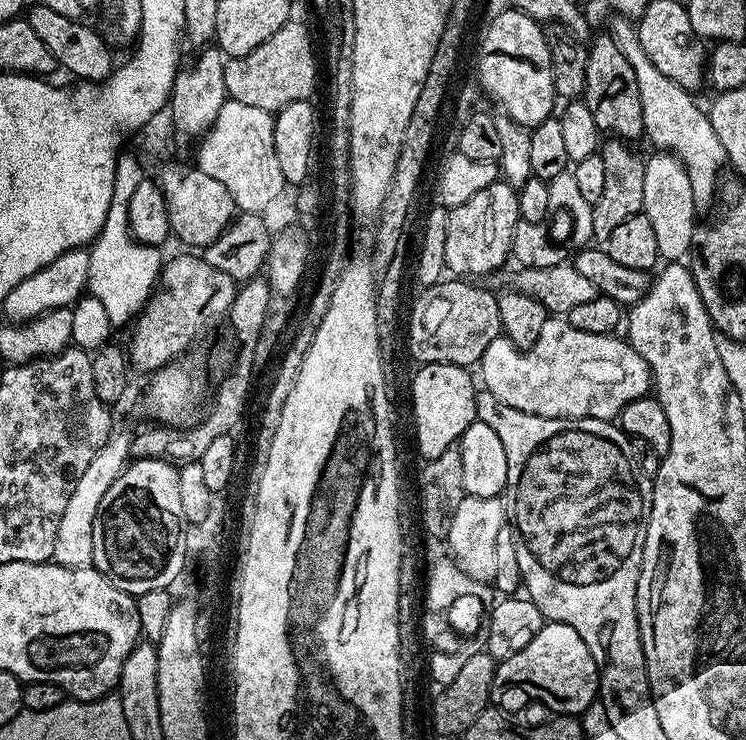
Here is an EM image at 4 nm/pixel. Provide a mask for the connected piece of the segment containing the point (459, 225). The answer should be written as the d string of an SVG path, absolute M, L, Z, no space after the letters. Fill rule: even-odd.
M497 178L486 190L478 190L478 194L462 202L462 206L451 209L446 226L445 269L456 278L480 278L487 272L496 272L512 256L512 239L514 226L520 221L520 197L517 189L507 180Z

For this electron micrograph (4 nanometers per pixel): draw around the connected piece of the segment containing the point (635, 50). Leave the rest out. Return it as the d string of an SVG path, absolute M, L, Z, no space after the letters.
M613 15L610 35L613 42L622 50L624 57L634 66L634 78L638 78L638 94L642 94L642 122L644 136L653 144L653 149L671 152L684 163L686 174L690 178L690 190L694 190L694 202L697 209L711 209L718 196L718 185L721 183L720 171L726 168L728 155L722 150L718 134L710 122L707 111L695 104L693 93L687 92L678 82L670 82L642 50L638 42L635 23L629 17Z

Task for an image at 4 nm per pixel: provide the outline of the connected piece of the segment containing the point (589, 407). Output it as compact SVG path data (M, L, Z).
M560 314L549 315L546 326L542 326L542 334L538 334L538 342L532 348L519 348L501 334L486 346L482 358L478 362L480 376L484 379L483 387L498 402L506 406L514 406L514 410L522 410L526 414L534 414L542 418L558 418L559 420L595 420L615 421L620 411L635 399L649 395L654 384L650 366L634 350L627 339L619 335L586 334L586 330L578 330L570 326L570 322Z

